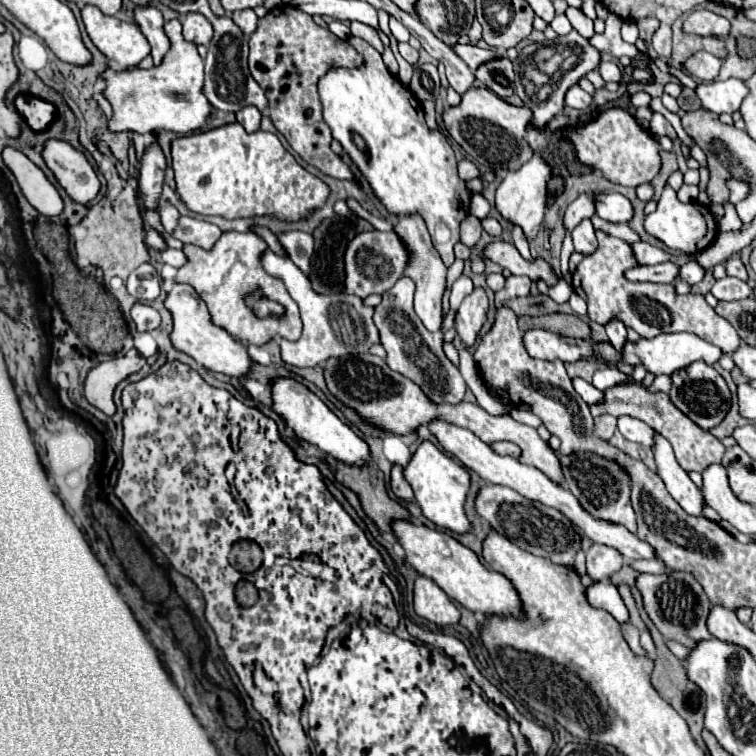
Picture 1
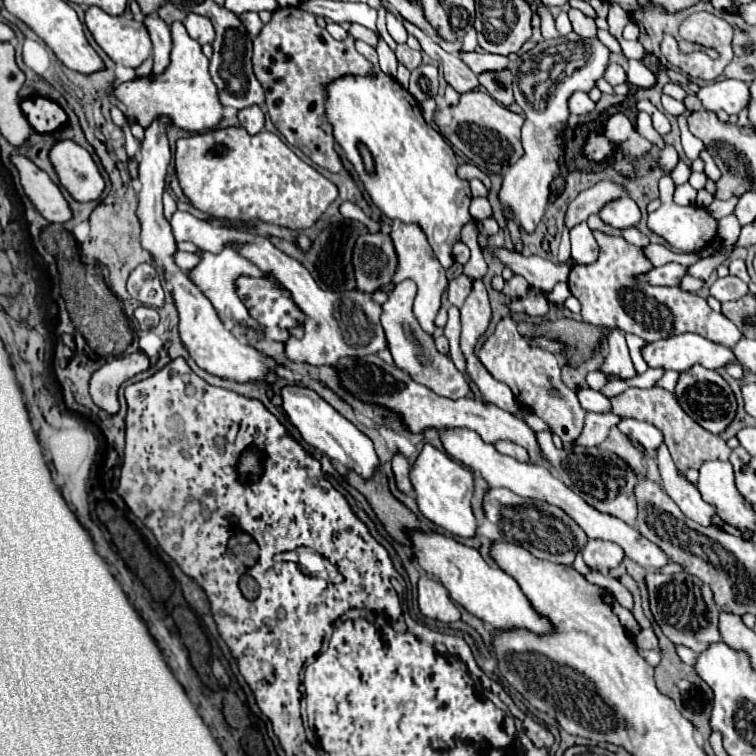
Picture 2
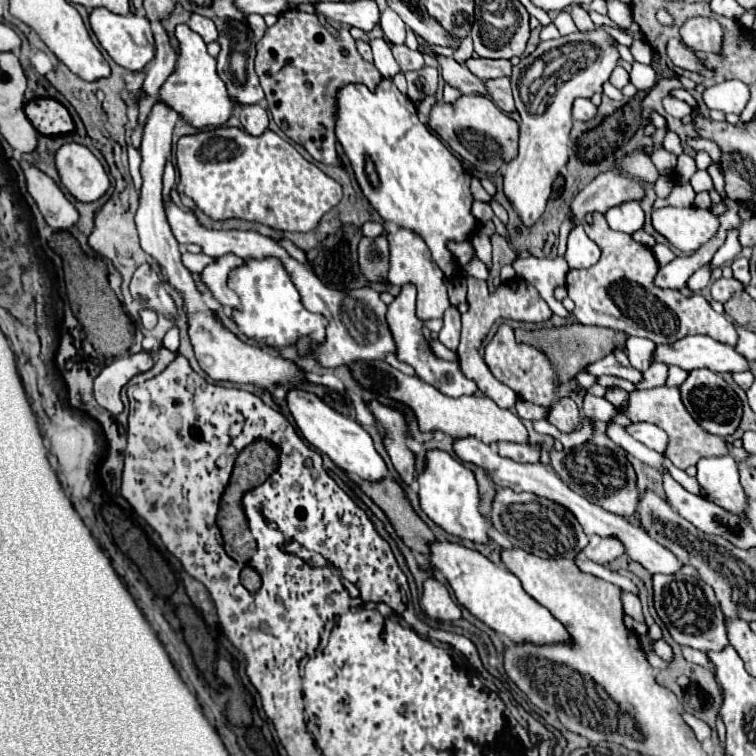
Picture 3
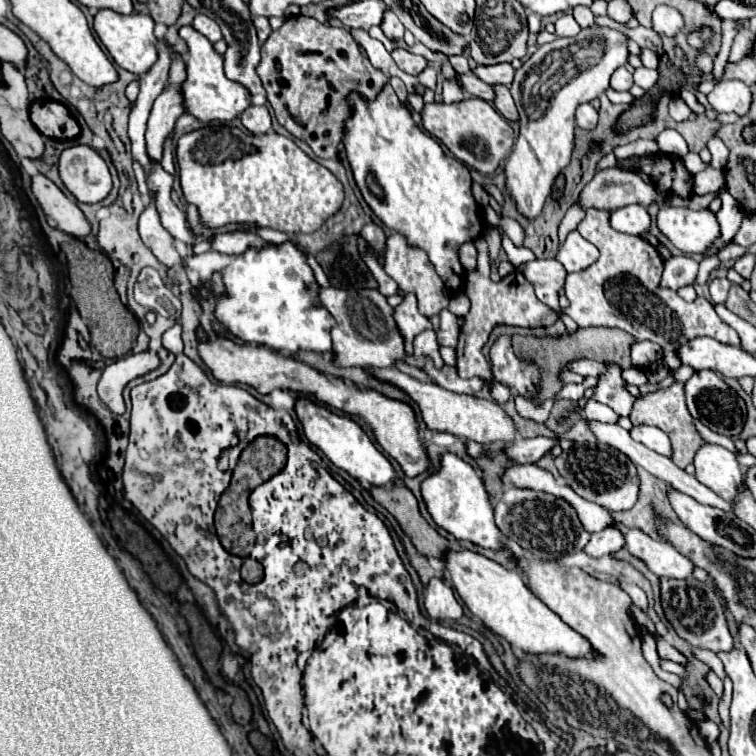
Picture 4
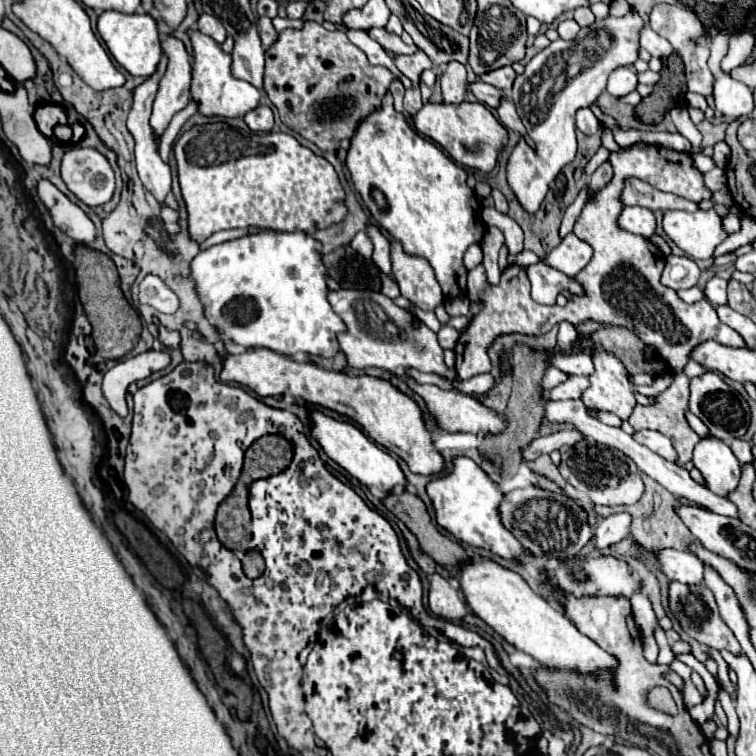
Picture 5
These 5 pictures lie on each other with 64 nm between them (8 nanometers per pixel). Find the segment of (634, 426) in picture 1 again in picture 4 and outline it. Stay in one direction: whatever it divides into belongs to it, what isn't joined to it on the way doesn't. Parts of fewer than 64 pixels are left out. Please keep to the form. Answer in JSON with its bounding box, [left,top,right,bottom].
[630,426,672,456]

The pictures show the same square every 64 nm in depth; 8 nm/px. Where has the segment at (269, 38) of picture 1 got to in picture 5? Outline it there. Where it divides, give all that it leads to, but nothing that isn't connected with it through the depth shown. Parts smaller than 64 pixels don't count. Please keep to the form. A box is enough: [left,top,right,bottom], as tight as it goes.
[264,22,398,150]

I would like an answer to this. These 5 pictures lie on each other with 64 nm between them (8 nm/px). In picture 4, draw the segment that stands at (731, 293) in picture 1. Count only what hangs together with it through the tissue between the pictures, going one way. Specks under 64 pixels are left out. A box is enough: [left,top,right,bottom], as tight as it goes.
[710,278,732,304]

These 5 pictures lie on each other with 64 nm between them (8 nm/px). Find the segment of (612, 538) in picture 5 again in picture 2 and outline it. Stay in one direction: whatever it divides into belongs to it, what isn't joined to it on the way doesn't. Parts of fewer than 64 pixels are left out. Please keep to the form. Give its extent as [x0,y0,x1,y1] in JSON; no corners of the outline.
[582,540,624,572]

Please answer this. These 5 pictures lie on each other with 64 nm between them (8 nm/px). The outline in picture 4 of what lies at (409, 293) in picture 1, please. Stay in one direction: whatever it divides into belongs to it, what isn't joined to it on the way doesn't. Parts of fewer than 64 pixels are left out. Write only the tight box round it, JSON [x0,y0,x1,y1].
[394,296,484,394]

